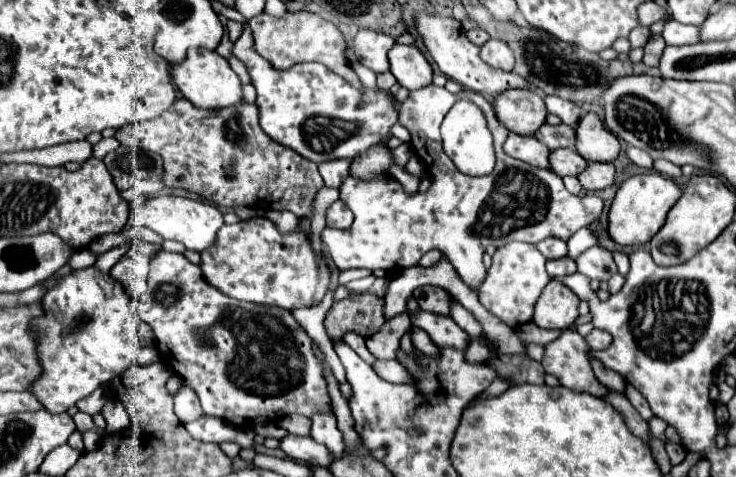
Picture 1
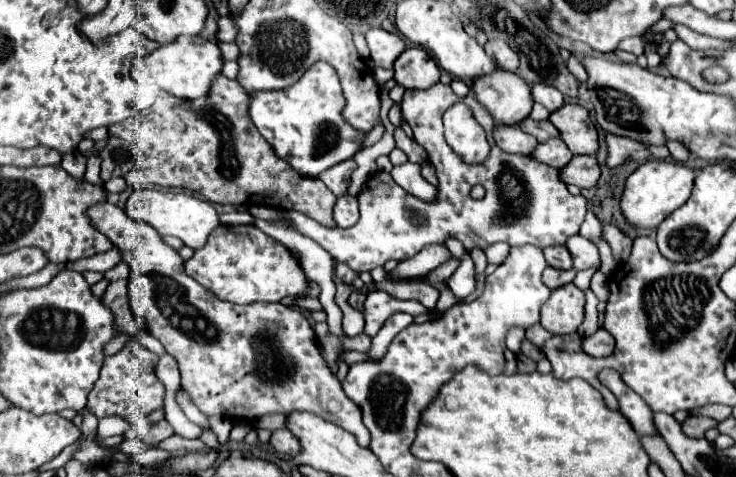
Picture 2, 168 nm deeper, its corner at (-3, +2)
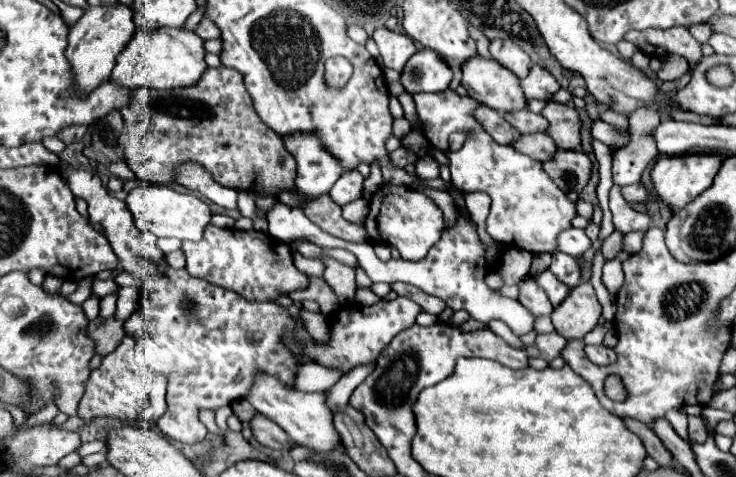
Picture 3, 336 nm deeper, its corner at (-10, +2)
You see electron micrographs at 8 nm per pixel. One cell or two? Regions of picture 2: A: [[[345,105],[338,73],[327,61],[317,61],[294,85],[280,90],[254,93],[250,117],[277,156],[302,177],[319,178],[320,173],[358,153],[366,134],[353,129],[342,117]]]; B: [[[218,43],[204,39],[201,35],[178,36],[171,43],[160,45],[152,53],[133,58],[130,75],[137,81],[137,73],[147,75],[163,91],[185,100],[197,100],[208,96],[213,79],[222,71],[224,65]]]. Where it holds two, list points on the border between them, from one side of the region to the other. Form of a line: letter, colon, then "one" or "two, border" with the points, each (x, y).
A: one
B: one

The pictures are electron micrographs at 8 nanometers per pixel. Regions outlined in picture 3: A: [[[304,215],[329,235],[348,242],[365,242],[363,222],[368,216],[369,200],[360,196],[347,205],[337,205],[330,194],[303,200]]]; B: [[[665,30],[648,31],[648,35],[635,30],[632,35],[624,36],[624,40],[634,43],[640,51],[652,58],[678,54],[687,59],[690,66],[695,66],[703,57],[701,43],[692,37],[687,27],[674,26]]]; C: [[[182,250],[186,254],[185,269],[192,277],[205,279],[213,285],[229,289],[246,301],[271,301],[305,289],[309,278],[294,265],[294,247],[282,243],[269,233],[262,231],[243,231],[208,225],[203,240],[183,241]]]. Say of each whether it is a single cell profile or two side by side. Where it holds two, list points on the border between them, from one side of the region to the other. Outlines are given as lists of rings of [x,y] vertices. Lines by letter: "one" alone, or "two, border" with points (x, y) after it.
A: two, border (341, 206), (340, 212), (345, 219), (362, 224)
B: one
C: one

